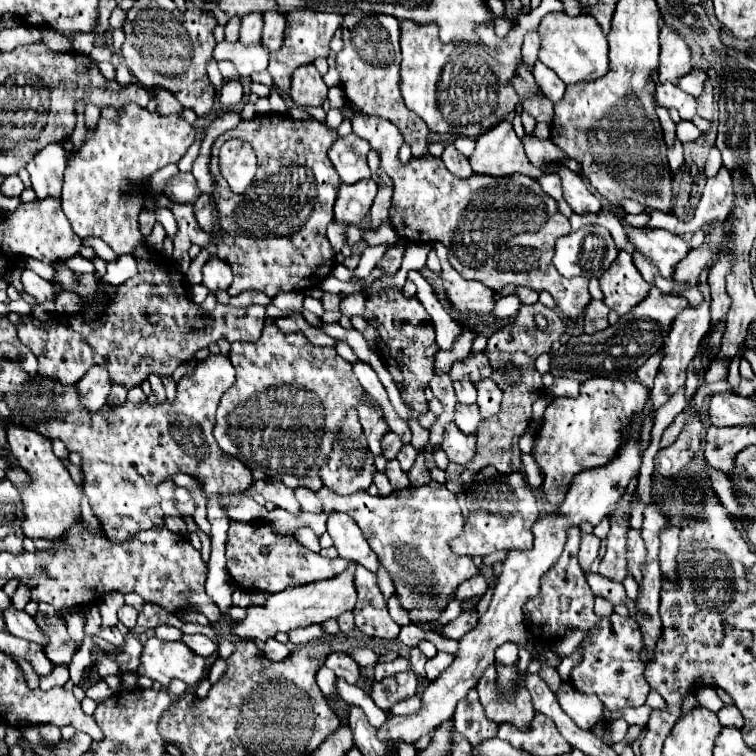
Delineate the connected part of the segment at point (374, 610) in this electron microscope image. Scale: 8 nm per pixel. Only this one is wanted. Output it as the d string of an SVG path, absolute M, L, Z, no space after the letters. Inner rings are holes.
M358 565L354 575L358 600L354 610L356 628L372 638L394 640L400 626L390 618L384 596L376 584L376 574Z

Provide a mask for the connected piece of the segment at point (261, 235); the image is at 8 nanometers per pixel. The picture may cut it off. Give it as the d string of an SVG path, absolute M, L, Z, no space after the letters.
M262 114L240 120L238 126L212 144L212 156L218 156L218 148L228 138L240 136L250 142L258 156L252 194L236 196L224 184L218 166L210 166L216 184L212 198L220 212L220 226L222 220L236 218L236 240L216 240L216 256L228 262L234 274L228 294L238 296L246 290L260 290L274 298L280 292L312 290L330 276L336 262L336 254L326 238L326 226L334 220L332 208L340 180L326 152L338 134L314 118L292 120L286 114Z

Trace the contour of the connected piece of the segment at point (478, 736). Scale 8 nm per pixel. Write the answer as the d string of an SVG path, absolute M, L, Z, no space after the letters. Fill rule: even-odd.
M472 688L466 694L466 698L460 700L460 704L456 706L454 726L456 726L456 732L464 734L472 746L478 746L484 740L496 736L496 728L498 728L498 724L486 718L484 708L478 700L476 688Z

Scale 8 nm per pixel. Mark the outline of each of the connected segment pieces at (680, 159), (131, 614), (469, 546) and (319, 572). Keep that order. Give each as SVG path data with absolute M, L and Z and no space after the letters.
M676 140L670 148L668 148L668 162L670 162L670 168L672 172L676 174L678 168L684 164L684 154L682 154L682 142Z
M122 606L122 608L118 610L118 618L120 618L120 622L122 622L128 630L132 630L132 628L136 626L138 612L136 612L132 606Z
M486 466L480 470L480 480L476 488L466 492L468 500L468 520L464 524L464 532L450 540L450 548L456 554L468 556L488 556L496 550L528 550L532 548L532 524L538 520L538 506L532 490L526 484L522 472L500 474L494 466Z
M232 522L226 538L226 560L232 580L244 590L266 590L276 594L288 586L302 586L326 578L334 578L348 568L349 561L328 560L304 548L294 536L276 534L268 524L240 524Z

